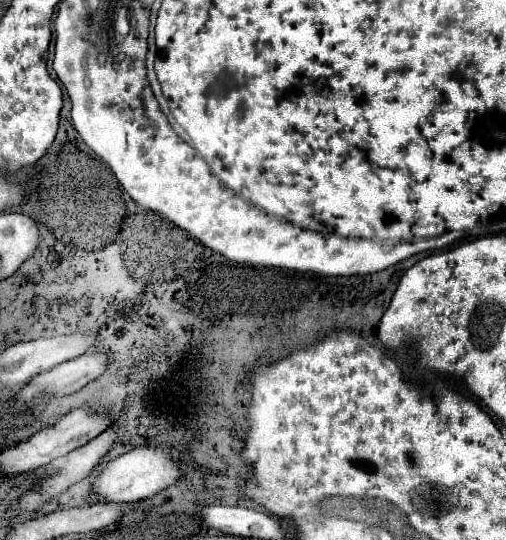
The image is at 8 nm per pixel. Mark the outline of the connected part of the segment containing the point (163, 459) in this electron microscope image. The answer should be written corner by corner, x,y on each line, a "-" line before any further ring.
140,447
140,449
132,449
112,461
108,461
104,465
104,469
98,473
98,477
92,483
90,495
96,497
98,501
140,501
146,499
154,493
158,493
160,489
172,485
178,479
178,467
176,463
170,459
168,449
160,449
160,447

